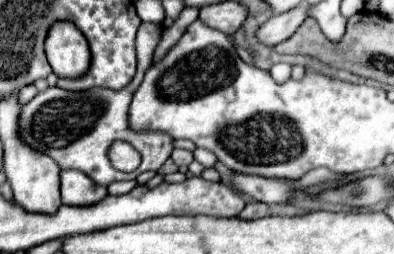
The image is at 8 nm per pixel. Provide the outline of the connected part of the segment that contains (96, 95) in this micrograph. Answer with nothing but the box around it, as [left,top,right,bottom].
[18,22,174,186]

